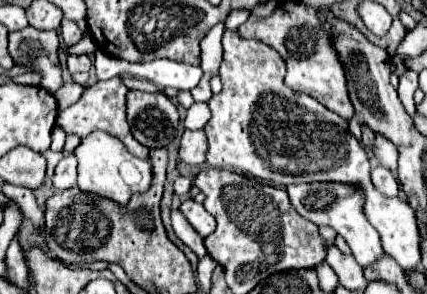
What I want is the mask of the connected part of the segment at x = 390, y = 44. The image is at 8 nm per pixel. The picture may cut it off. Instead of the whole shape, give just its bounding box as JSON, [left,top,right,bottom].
[361,19,407,57]

